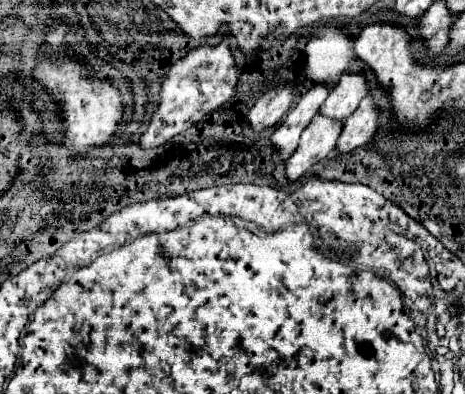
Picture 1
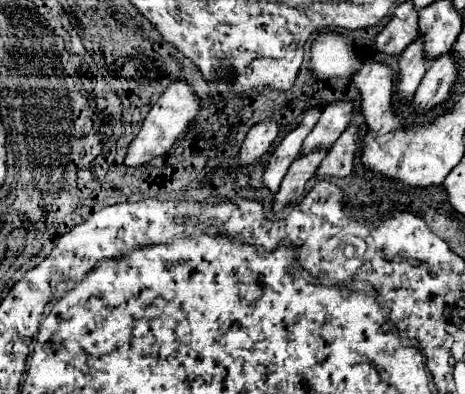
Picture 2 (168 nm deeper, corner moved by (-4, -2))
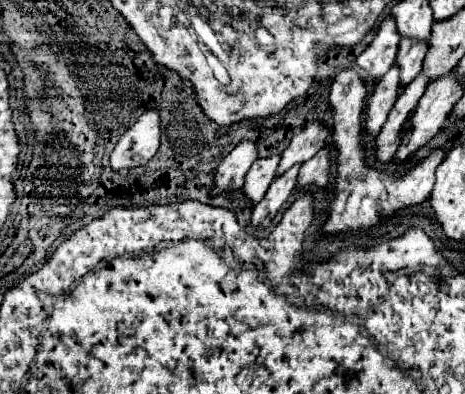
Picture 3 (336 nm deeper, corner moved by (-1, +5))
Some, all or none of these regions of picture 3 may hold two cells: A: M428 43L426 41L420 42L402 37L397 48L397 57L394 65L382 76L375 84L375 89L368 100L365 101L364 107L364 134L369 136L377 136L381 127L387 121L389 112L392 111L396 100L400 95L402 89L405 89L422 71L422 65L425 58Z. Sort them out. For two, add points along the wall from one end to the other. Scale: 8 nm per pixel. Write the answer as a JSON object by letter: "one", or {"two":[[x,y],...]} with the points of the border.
{"A":{"two":[[394,65],[399,68],[399,87],[401,89]]}}

